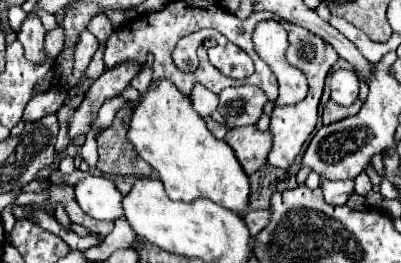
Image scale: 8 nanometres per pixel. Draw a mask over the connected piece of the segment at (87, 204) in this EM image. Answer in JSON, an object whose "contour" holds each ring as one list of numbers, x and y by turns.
{"contour":[[88,174,76,184,76,202,96,220,116,222,122,218,122,194,110,178]]}

